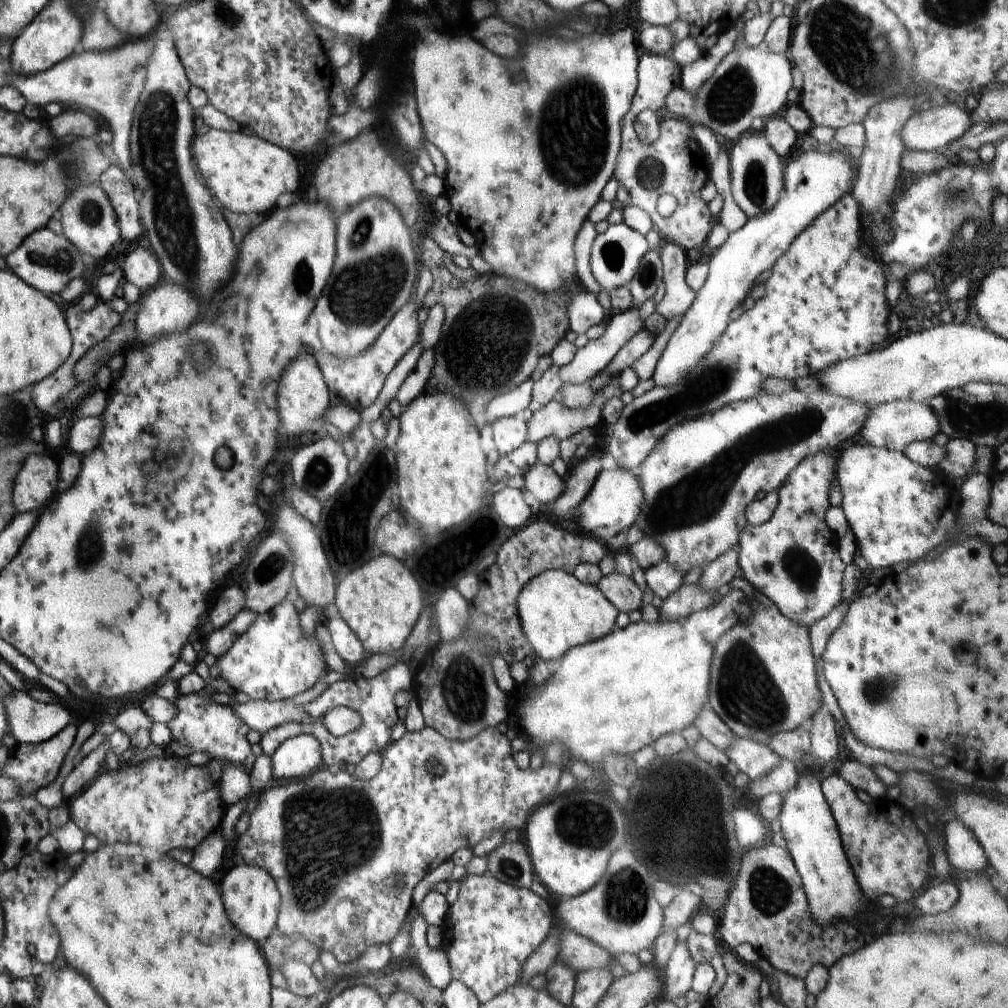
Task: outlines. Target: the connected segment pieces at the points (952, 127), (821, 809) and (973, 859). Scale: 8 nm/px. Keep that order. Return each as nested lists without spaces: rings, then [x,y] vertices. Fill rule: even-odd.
[[[972,102],[965,106],[959,107],[957,104],[946,104],[943,106],[933,105],[926,111],[916,110],[915,114],[908,120],[906,128],[902,128],[902,142],[909,151],[932,152],[938,148],[947,148],[948,144],[954,140],[962,138],[962,134],[974,124],[972,116]]]
[[[809,771],[799,776],[798,780],[798,786],[782,798],[782,810],[778,814],[781,832],[800,874],[814,922],[822,928],[832,927],[836,917],[848,920],[854,913],[864,910],[868,901],[863,898],[846,858],[838,824],[830,811],[825,792],[822,792],[819,778]]]
[[[958,818],[946,823],[946,830],[943,833],[946,837],[947,857],[952,866],[964,874],[978,874],[984,870],[988,864],[984,848]]]

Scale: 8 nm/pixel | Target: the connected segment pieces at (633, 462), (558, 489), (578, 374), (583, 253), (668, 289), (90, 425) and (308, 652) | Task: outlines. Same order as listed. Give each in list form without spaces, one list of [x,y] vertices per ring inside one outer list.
[[[846,194],[842,197],[842,200],[838,200],[832,208],[828,208],[826,212],[822,212],[822,215],[818,216],[814,220],[814,224],[810,224],[810,228],[804,228],[798,236],[796,236],[794,242],[790,244],[790,248],[778,258],[778,261],[772,266],[772,273],[770,277],[763,282],[764,293],[754,308],[750,310],[745,309],[736,320],[731,321],[724,334],[718,338],[718,342],[714,344],[714,347],[708,354],[706,354],[705,360],[702,360],[701,364],[698,364],[697,368],[692,368],[690,372],[686,372],[686,376],[682,380],[678,380],[678,384],[672,384],[668,388],[664,386],[654,386],[650,392],[646,392],[639,396],[634,397],[634,400],[630,404],[626,405],[622,410],[618,422],[607,431],[608,438],[606,442],[606,448],[610,456],[616,460],[620,468],[628,470],[628,472],[639,471],[639,466],[646,460],[646,456],[650,456],[654,452],[654,448],[658,448],[658,440],[662,440],[666,436],[666,432],[670,432],[672,428],[676,428],[678,424],[682,422],[690,422],[690,420],[698,420],[710,414],[710,412],[718,412],[726,406],[726,404],[732,404],[732,402],[740,402],[740,400],[752,400],[754,396],[760,396],[762,394],[762,382],[766,378],[788,378],[788,380],[794,380],[798,376],[812,376],[814,372],[820,372],[824,368],[828,368],[830,364],[840,364],[840,360],[846,360],[846,358],[854,358],[854,356],[862,356],[872,352],[873,346],[876,344],[880,348],[885,346],[890,338],[888,336],[888,318],[893,309],[890,308],[886,296],[884,296],[884,288],[886,288],[886,274],[884,272],[884,265],[879,262],[876,257],[869,256],[867,252],[860,252],[860,210],[856,210],[856,200],[851,194]]]
[[[534,464],[524,474],[524,489],[532,492],[540,504],[551,504],[564,494],[566,488],[565,476],[559,476],[552,466]]]
[[[638,305],[634,308],[620,312],[616,314],[606,326],[604,334],[597,340],[590,340],[584,348],[577,350],[574,359],[565,366],[558,367],[558,376],[561,380],[561,384],[572,384],[574,386],[580,386],[580,384],[586,384],[590,382],[594,376],[598,376],[614,358],[616,354],[628,343],[630,338],[633,338],[641,329],[643,329],[642,312]]]
[[[589,219],[584,220],[582,228],[580,228],[574,244],[575,268],[577,276],[591,294],[598,298],[602,288],[598,282],[594,280],[590,269],[590,254],[593,242],[597,233],[595,224]]]
[[[664,241],[661,243],[659,256],[663,267],[664,298],[658,302],[656,313],[670,319],[679,314],[686,314],[695,300],[695,293],[685,282],[688,256],[678,244]]]
[[[98,417],[75,418],[68,436],[70,450],[81,457],[90,454],[100,444],[100,438],[104,432],[102,424],[104,424],[104,420]]]
[[[284,598],[270,612],[257,615],[250,628],[234,638],[234,644],[218,658],[220,678],[235,692],[243,692],[251,700],[286,701],[310,690],[327,671],[322,644],[316,632],[306,638],[300,628],[300,614],[294,603]]]

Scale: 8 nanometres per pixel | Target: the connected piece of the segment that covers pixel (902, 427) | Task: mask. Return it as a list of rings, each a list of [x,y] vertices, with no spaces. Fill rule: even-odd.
[[[893,401],[872,407],[872,412],[868,414],[868,418],[862,426],[860,436],[864,438],[861,442],[868,445],[904,452],[904,448],[907,448],[908,444],[926,440],[933,441],[935,436],[940,433],[942,433],[942,428],[928,402]]]

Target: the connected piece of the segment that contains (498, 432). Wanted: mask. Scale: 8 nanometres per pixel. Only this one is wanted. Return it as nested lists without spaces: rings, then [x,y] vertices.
[[[522,414],[500,418],[491,424],[494,444],[502,456],[517,450],[528,440],[528,424]]]

